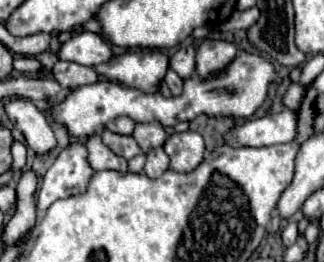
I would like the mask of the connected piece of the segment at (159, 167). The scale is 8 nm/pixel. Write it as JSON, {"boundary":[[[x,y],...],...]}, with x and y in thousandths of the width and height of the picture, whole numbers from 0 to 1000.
{"boundary":[[[475,565],[451,595],[451,672],[457,679],[494,679],[525,641],[525,611],[500,565]]]}

